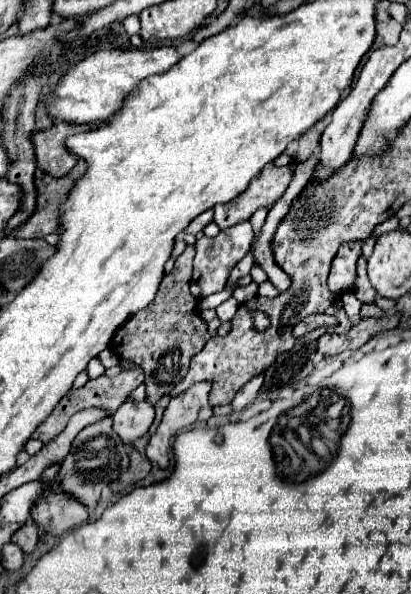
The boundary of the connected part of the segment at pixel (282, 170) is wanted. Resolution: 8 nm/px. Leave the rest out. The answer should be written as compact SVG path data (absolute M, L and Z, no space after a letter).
M267 165L267 169L263 169L263 173L259 173L259 177L255 177L255 181L251 181L251 185L239 197L235 197L235 201L215 205L215 223L219 229L227 229L247 221L259 207L271 209L289 187L291 177L293 169L289 165Z

